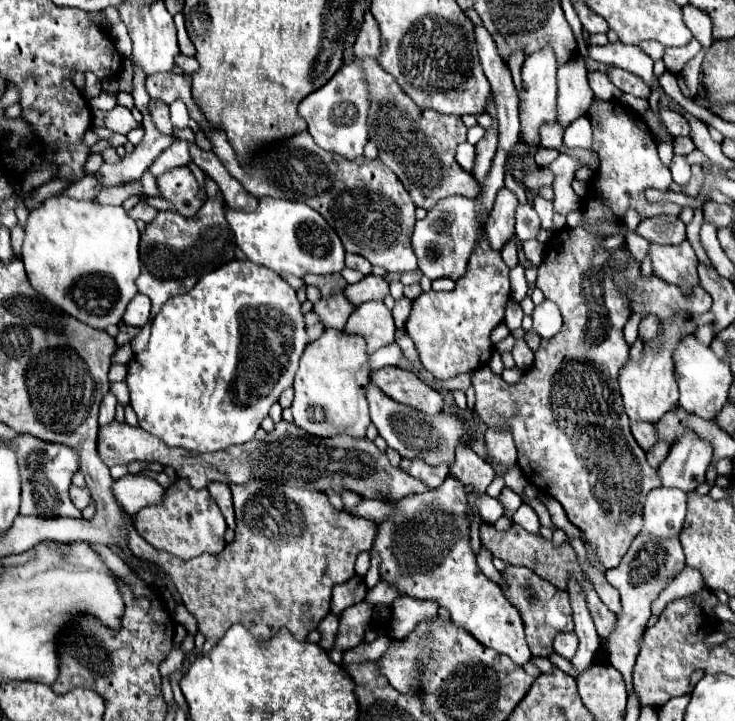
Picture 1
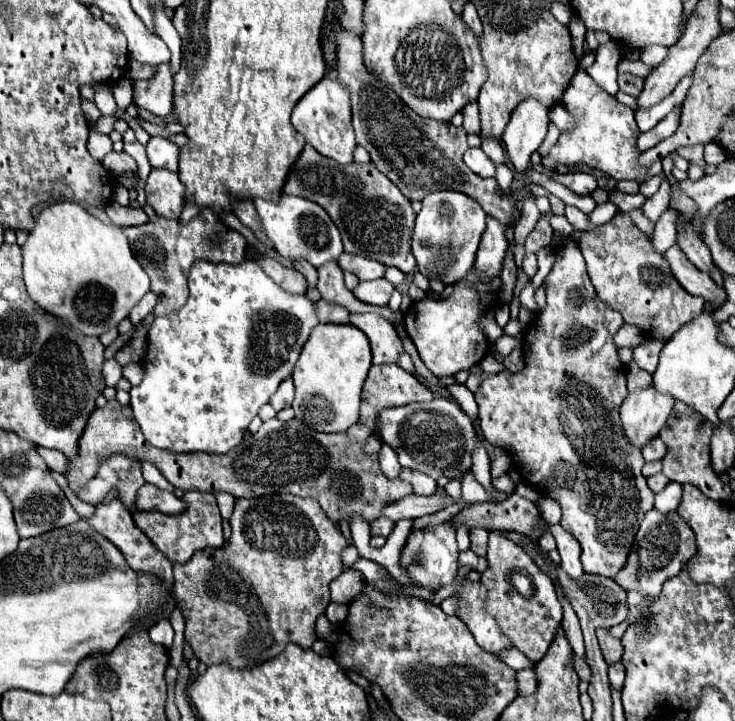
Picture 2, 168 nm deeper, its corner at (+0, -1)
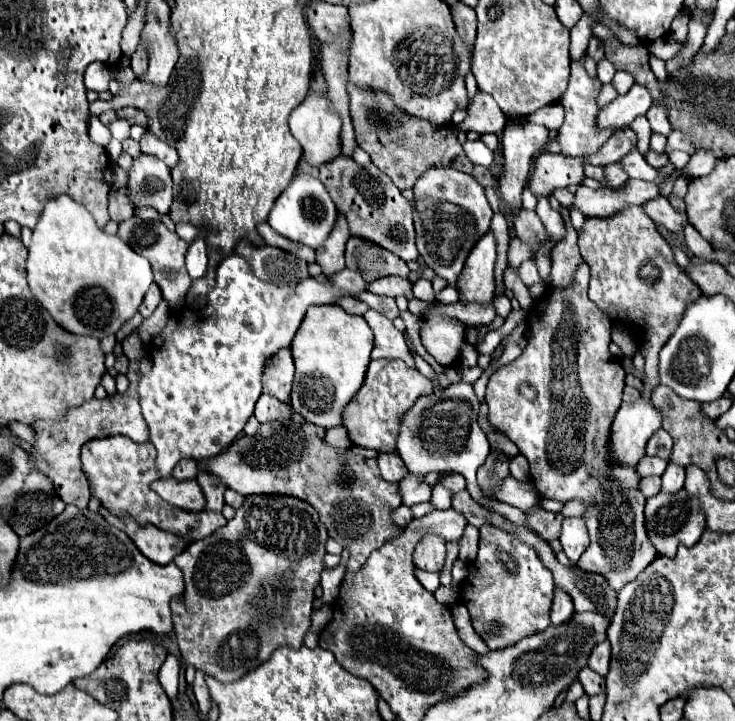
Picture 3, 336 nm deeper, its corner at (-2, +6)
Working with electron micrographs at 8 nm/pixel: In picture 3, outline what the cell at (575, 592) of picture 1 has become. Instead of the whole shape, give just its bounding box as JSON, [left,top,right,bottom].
[560,518,588,564]

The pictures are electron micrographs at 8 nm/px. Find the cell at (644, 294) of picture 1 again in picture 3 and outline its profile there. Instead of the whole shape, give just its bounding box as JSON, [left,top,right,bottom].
[578,206,702,400]

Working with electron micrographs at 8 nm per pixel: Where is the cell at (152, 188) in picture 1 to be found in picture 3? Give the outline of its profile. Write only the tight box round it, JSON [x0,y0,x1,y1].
[84,62,112,92]

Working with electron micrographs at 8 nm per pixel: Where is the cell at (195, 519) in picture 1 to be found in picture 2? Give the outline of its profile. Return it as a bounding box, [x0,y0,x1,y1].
[134,491,224,563]

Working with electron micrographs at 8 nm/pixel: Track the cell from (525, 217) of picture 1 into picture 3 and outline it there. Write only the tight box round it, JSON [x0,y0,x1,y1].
[464,140,494,168]

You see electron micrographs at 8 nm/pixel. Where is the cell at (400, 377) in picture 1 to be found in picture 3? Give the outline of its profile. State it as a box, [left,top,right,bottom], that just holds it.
[344,360,434,452]

